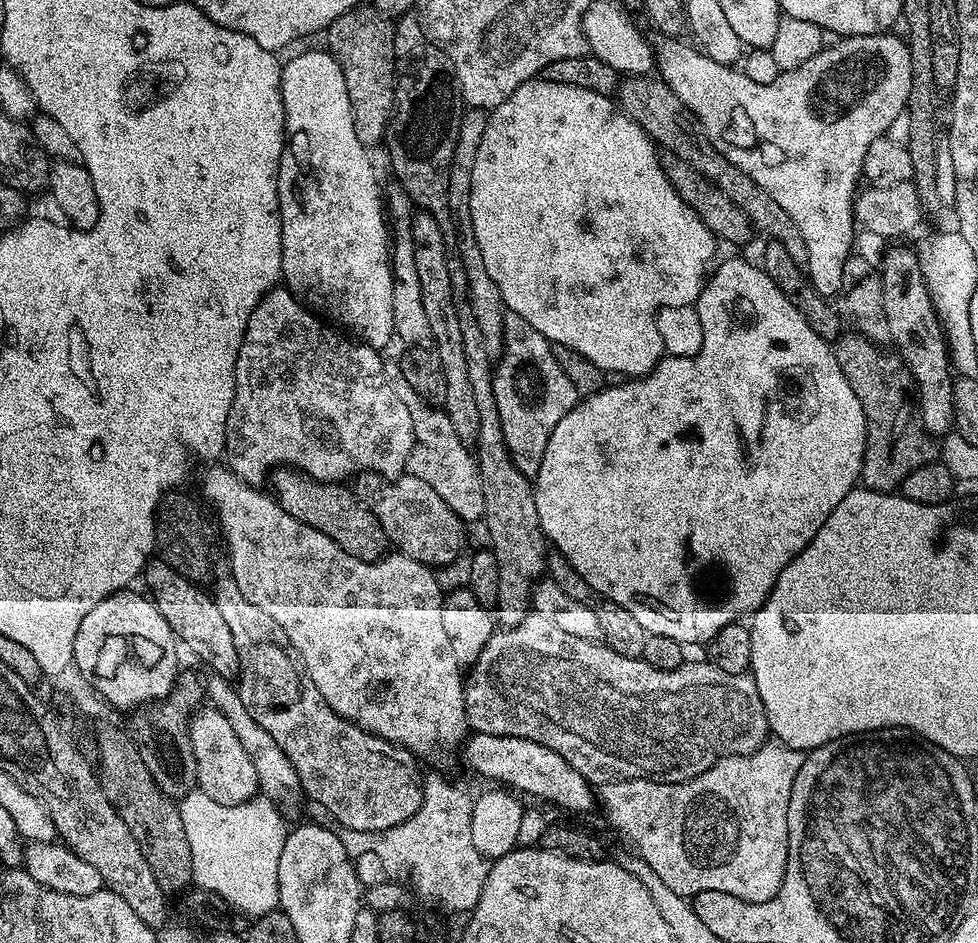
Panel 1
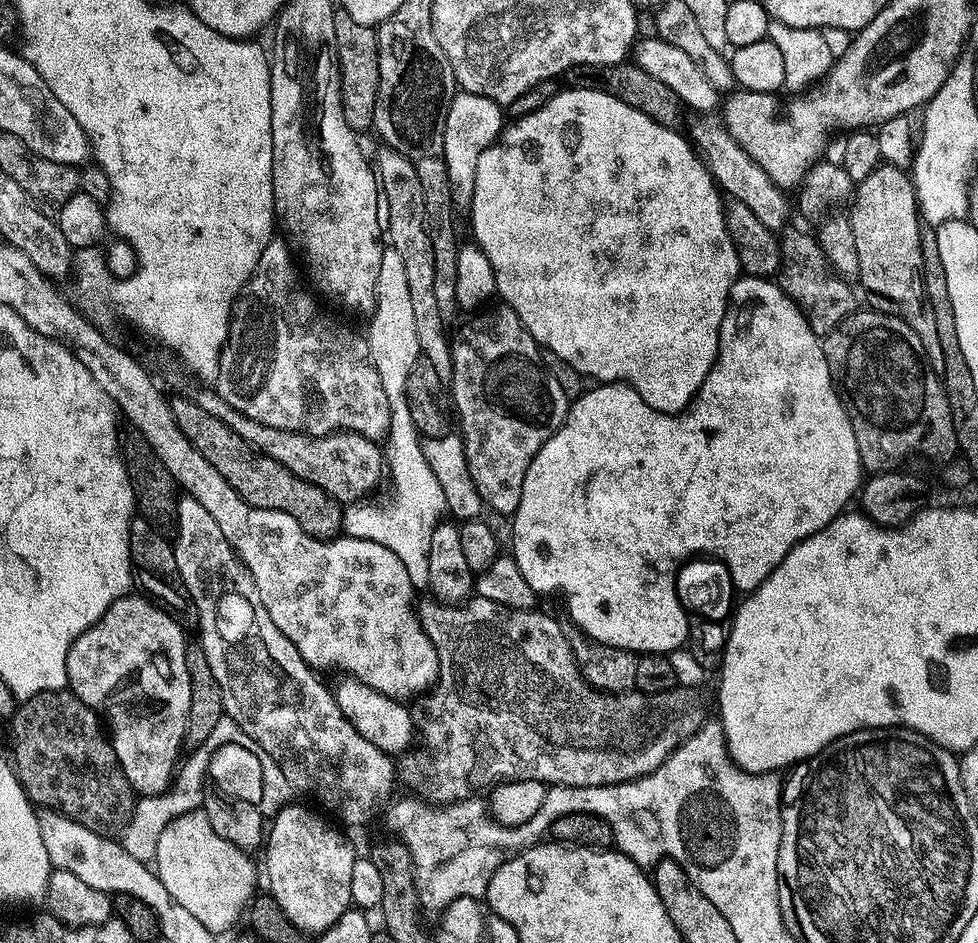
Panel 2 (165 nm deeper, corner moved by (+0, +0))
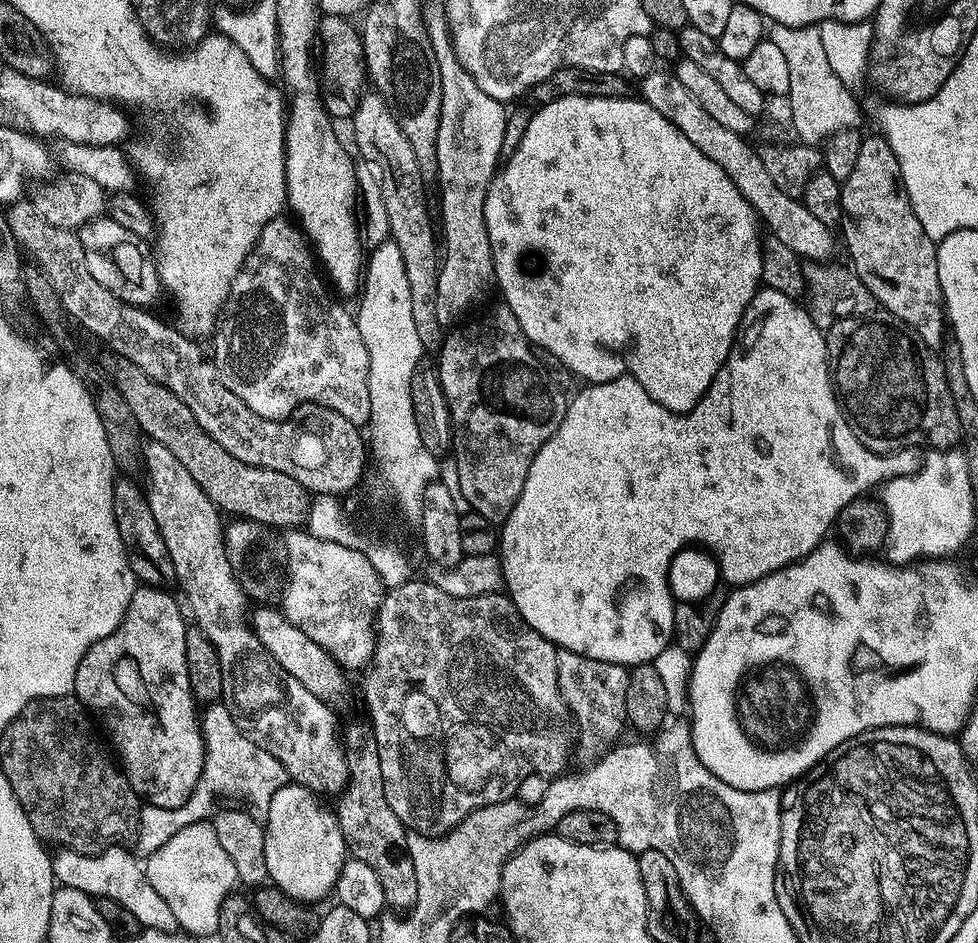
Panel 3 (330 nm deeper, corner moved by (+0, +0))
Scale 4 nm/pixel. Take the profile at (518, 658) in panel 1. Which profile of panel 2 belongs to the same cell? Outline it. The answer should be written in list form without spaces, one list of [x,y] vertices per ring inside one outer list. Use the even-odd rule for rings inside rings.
[[[473,595],[471,599],[457,606],[441,604],[435,598],[421,599],[418,604],[418,615],[421,626],[426,630],[434,650],[438,654],[440,676],[434,687],[419,701],[420,709],[415,709],[414,724],[424,738],[424,748],[421,752],[409,751],[401,755],[398,760],[398,776],[401,781],[416,787],[415,795],[436,805],[451,803],[453,800],[466,800],[480,794],[480,791],[491,789],[504,781],[540,780],[551,786],[565,784],[566,786],[582,786],[583,788],[601,788],[607,784],[626,784],[630,780],[639,780],[642,776],[649,776],[670,753],[680,747],[684,741],[694,736],[700,728],[705,727],[708,716],[708,704],[699,687],[669,688],[666,692],[649,692],[647,694],[633,690],[613,694],[601,692],[592,687],[580,672],[580,665],[576,663],[576,655],[572,652],[572,643],[568,641],[565,629],[552,616],[547,616],[541,610],[527,608],[511,608],[502,606],[498,602],[490,602],[486,598]]]

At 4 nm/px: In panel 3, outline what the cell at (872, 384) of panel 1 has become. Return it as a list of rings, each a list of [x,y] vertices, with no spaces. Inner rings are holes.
[[[851,316],[845,320],[838,321],[832,328],[827,329],[826,339],[828,342],[828,371],[832,374],[832,387],[840,401],[840,410],[843,419],[848,419],[848,428],[852,431],[851,439],[855,443],[866,446],[870,451],[877,454],[883,452],[896,452],[899,448],[916,448],[919,444],[929,444],[927,447],[932,450],[952,450],[961,443],[962,427],[958,422],[957,411],[954,408],[954,400],[951,398],[950,386],[947,385],[946,370],[941,357],[933,349],[918,338],[914,329],[909,328],[903,320],[895,318],[883,318],[876,320],[866,316]]]

